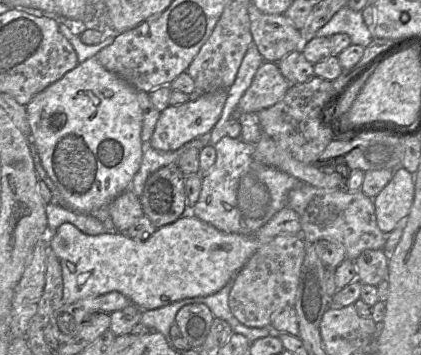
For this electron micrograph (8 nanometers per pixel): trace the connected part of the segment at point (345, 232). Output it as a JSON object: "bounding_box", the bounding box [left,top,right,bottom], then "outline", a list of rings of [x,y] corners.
{"bounding_box":[287,182,389,261],"outline":[[[302,182],[289,192],[287,207],[299,215],[304,242],[329,240],[340,243],[347,259],[353,261],[365,250],[383,250],[389,237],[377,225],[374,200],[361,190],[350,193],[341,188],[318,188]]]}

